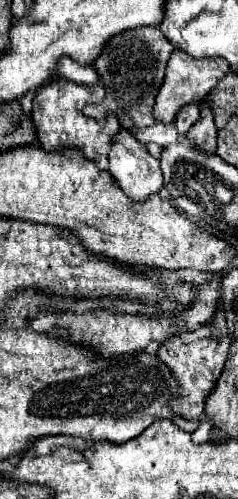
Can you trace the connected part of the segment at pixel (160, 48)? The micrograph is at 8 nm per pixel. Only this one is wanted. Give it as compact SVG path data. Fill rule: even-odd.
M138 27L138 29L126 29L118 35L114 35L102 49L100 57L94 59L94 69L100 77L102 87L106 89L106 97L102 103L94 107L86 107L84 113L102 119L114 113L116 117L128 117L132 119L134 127L150 127L156 123L152 115L152 107L158 95L158 89L164 81L164 69L172 55L174 47L172 43L158 31L158 27Z

